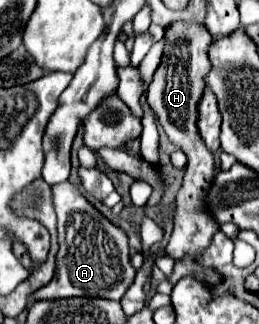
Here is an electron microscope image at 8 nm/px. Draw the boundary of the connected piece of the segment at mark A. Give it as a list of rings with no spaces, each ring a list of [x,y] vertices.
[[[71,181],[53,187],[53,205],[59,227],[57,271],[45,287],[33,293],[33,299],[103,297],[119,301],[137,273],[131,265],[129,239],[125,231],[113,225],[101,211],[97,211]]]

